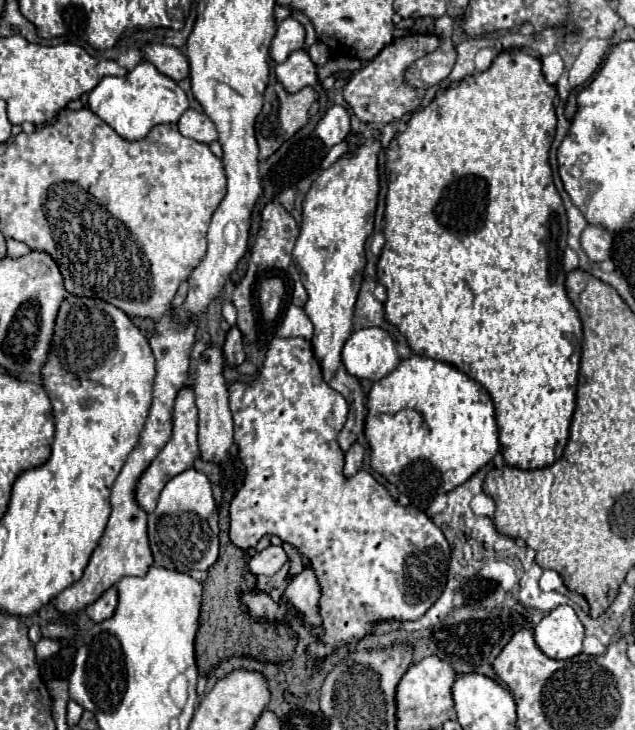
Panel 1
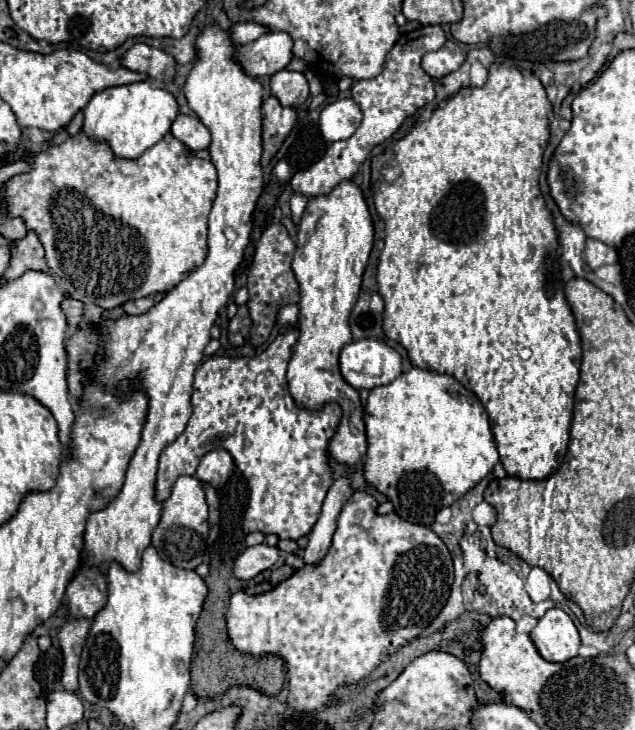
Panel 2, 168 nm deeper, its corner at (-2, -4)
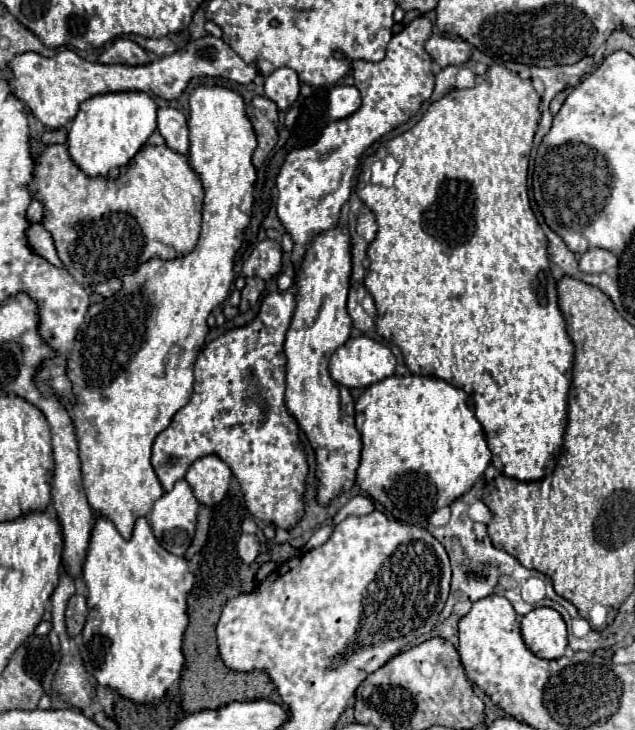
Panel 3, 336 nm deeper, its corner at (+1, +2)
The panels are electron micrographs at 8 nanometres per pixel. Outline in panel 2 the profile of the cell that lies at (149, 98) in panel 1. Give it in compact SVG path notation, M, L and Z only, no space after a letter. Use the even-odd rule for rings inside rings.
M136 82L128 86L106 88L94 94L84 108L82 130L90 140L106 144L116 158L134 160L168 134L176 116L178 102L170 92L166 92L164 88L152 88L150 82Z

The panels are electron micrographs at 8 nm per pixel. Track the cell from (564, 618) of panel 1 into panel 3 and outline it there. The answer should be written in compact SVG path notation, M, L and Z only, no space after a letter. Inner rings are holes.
M535 608L521 620L525 644L539 658L561 658L567 648L567 624L553 608Z

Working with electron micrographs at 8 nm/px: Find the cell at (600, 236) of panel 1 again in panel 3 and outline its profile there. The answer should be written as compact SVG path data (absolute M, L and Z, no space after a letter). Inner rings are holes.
M589 248L585 254L579 258L579 270L587 274L599 274L611 266L617 266L619 258L617 254L603 250L603 248Z

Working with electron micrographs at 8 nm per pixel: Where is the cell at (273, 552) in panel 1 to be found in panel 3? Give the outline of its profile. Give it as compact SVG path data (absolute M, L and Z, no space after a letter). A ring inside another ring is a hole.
M241 534L237 542L237 552L245 564L251 564L259 554L259 538L255 534Z

